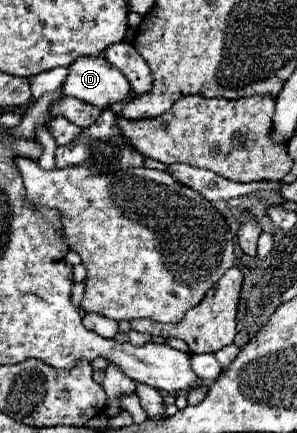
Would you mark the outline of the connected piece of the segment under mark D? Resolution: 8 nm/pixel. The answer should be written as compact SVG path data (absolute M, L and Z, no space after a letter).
M79 57L71 63L69 75L63 83L63 93L105 109L113 103L125 101L133 91L127 77L111 67L107 59Z

